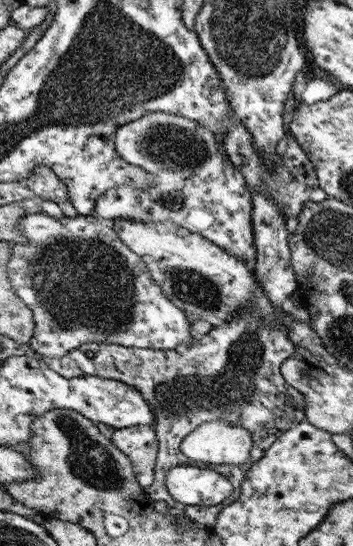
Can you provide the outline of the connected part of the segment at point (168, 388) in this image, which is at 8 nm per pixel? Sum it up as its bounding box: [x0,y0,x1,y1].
[40,309,303,520]

